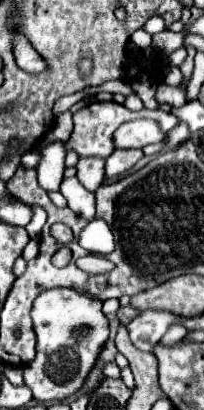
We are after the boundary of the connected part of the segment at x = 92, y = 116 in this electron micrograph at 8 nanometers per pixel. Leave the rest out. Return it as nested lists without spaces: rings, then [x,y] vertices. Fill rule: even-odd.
[[[96,101],[94,105],[84,107],[84,113],[82,113],[82,111],[74,113],[74,131],[72,131],[72,137],[70,137],[68,143],[66,143],[66,149],[74,149],[80,157],[94,157],[94,155],[96,155],[96,157],[108,157],[108,155],[112,155],[112,151],[114,151],[114,131],[116,131],[122,123],[132,121],[132,119],[140,119],[140,117],[148,117],[148,119],[158,121],[164,133],[178,125],[178,117],[176,117],[174,113],[168,113],[168,111],[160,109],[160,107],[154,109],[154,111],[152,111],[152,109],[142,109],[142,111],[136,111],[136,113],[134,113],[134,111],[126,109],[124,105],[114,103],[114,101],[110,101],[110,103],[100,103],[100,101]]]

